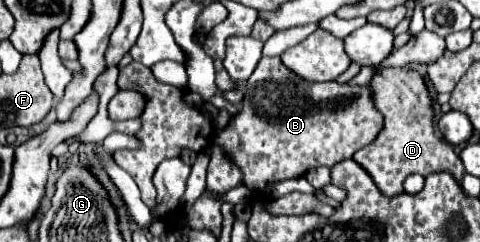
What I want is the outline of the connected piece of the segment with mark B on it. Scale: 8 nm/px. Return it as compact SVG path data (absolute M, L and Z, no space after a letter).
M263 56L255 72L243 88L241 110L229 120L223 130L215 132L213 144L217 144L223 154L243 172L243 184L253 192L263 192L271 182L299 178L307 170L317 166L333 166L345 158L351 158L359 148L371 144L375 136L383 130L383 116L375 110L373 92L369 84L349 86L337 82L307 82L287 70L279 56Z

